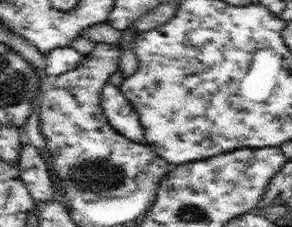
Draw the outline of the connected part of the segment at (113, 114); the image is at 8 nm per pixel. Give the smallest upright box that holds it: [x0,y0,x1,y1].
[101,82,147,145]

